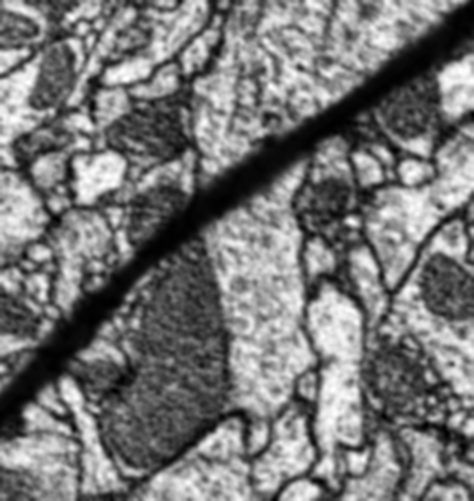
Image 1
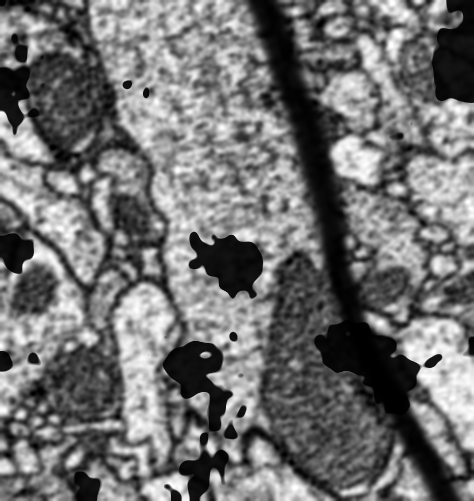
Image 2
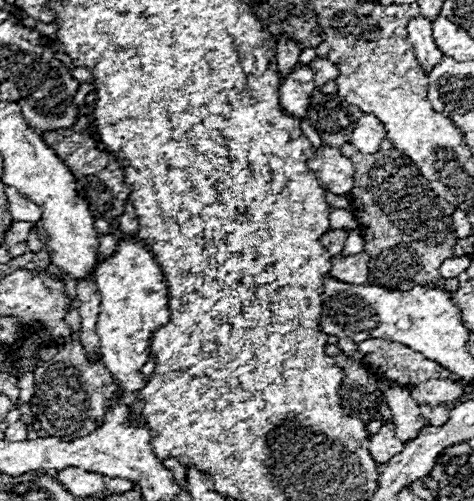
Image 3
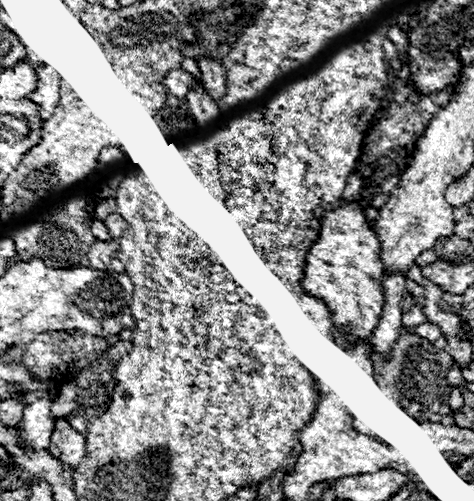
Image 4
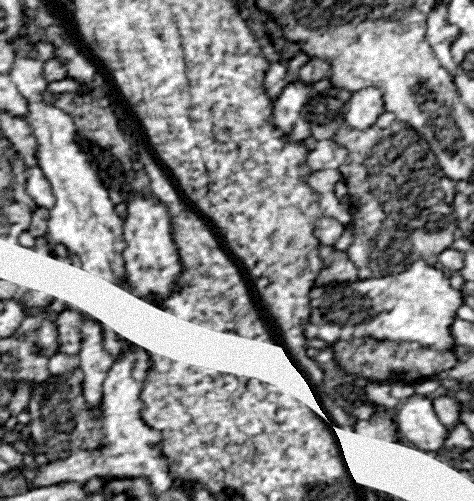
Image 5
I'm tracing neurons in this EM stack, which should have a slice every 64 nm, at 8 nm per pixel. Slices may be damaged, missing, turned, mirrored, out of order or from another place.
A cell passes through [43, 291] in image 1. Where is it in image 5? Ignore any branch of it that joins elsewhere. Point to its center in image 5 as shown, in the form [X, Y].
[450, 259]

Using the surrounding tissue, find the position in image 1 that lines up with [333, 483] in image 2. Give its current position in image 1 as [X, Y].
[147, 471]

